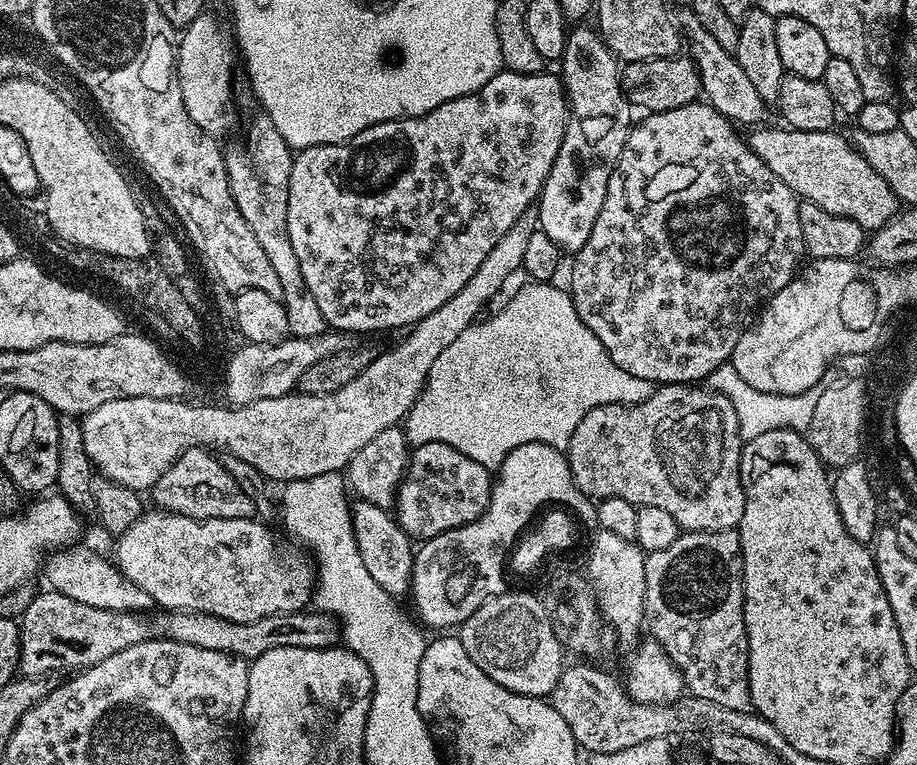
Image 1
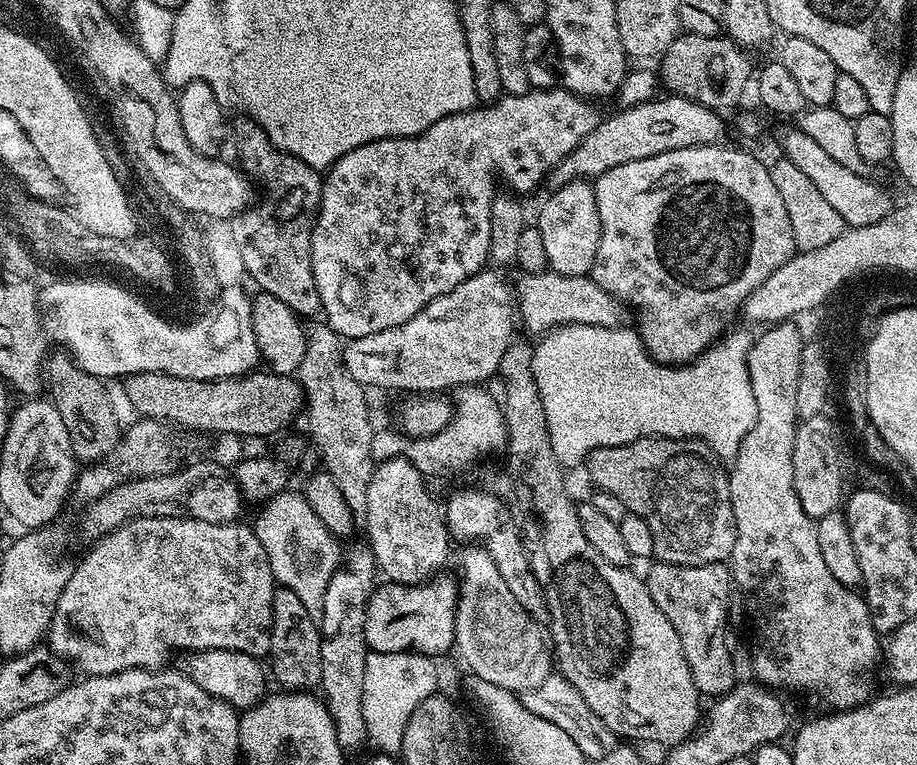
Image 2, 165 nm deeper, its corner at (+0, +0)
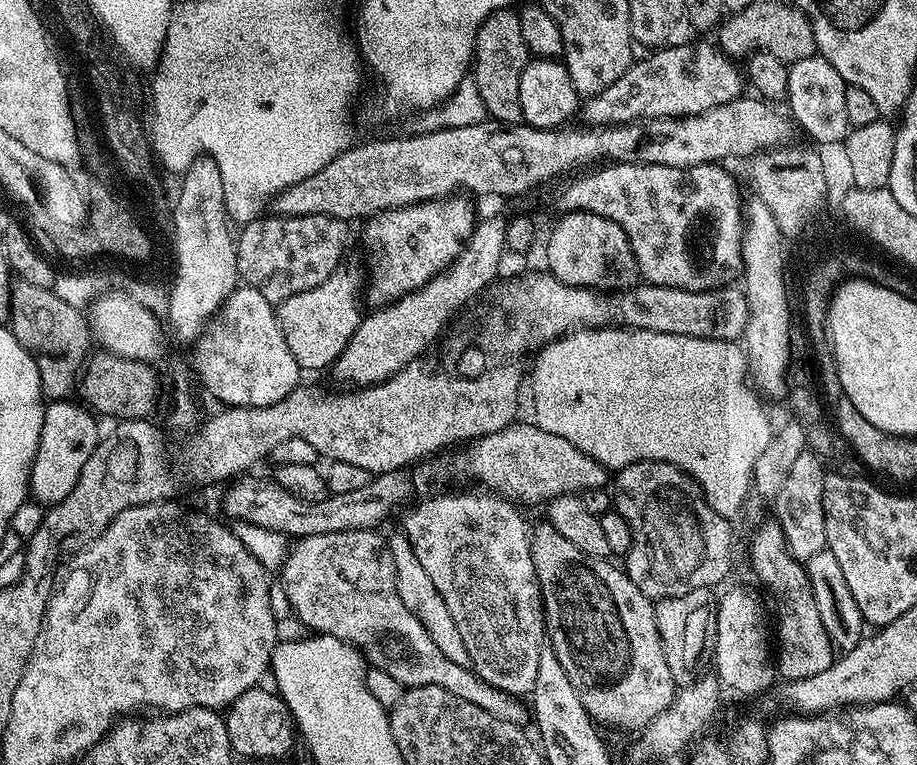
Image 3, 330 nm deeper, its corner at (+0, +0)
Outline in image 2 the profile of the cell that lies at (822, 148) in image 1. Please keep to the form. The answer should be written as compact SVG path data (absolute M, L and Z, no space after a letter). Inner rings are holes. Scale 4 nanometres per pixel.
M662 96L619 110L613 116L605 115L600 125L586 134L582 142L578 142L575 150L552 167L546 181L547 187L555 190L577 178L595 178L606 174L606 170L614 166L622 166L622 162L638 162L638 158L650 158L666 150L701 148L723 141L724 120L717 109L707 108L684 96Z

